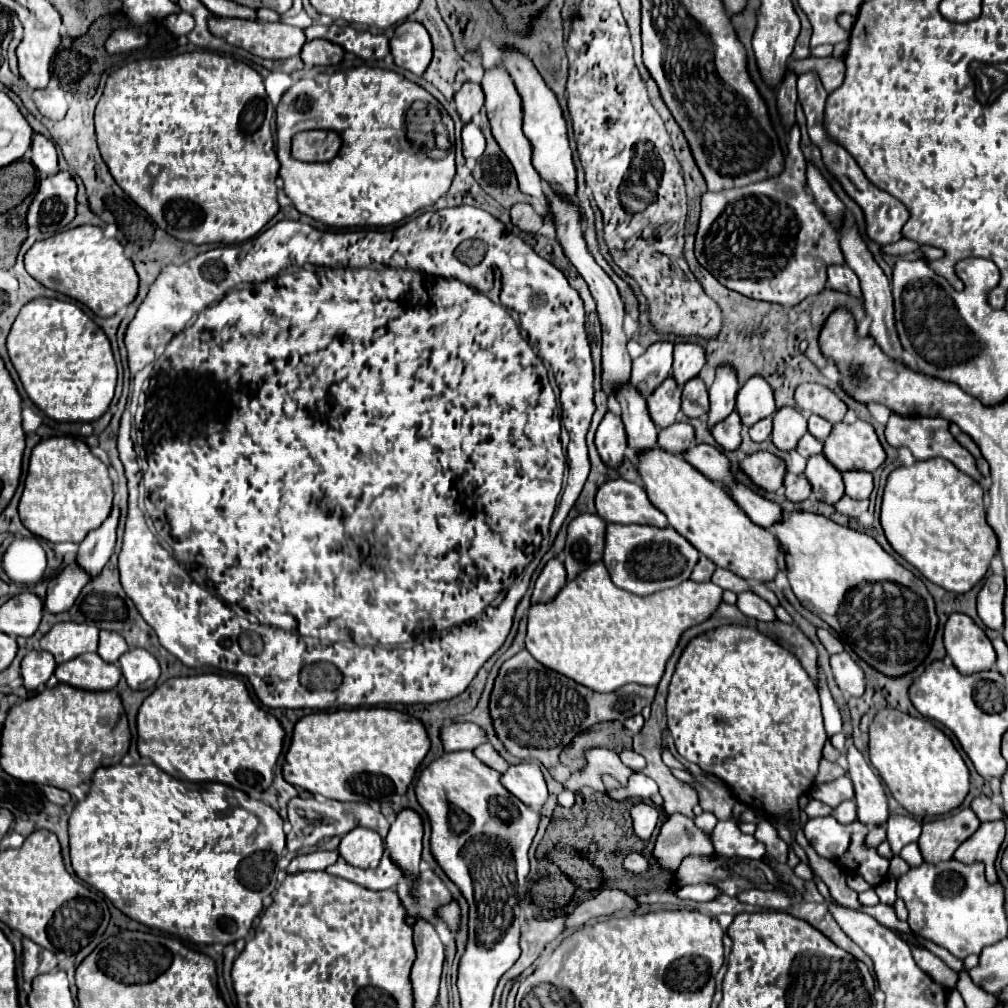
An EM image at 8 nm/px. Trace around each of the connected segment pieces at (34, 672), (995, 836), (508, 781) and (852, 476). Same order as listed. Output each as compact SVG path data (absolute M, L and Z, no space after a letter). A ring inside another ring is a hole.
M31 650L21 662L21 676L23 676L23 686L27 690L37 690L41 684L45 684L53 670L55 670L55 660L49 656L49 652L39 652Z
M1003 820L981 824L979 830L955 850L953 858L961 860L963 864L973 864L973 862L985 864L985 878L989 884L995 884L997 882L995 858L1003 842L1003 836L1005 836Z
M519 762L509 766L509 770L501 776L501 784L533 810L539 810L549 796L543 772L535 762Z
M861 470L843 472L843 482L845 482L845 494L855 500L869 498L873 490L873 476L869 472L861 472Z

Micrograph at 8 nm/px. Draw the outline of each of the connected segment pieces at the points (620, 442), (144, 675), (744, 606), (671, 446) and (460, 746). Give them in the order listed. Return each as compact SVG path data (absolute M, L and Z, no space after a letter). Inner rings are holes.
M607 412L601 420L597 434L595 434L595 446L597 452L607 468L619 468L627 450L625 444L625 428L621 424L621 418Z
M143 648L125 652L119 658L119 666L121 666L121 672L123 672L129 688L133 688L133 690L153 688L161 674L159 662Z
M751 592L739 594L737 606L739 606L739 610L741 610L745 616L755 618L755 620L759 620L759 622L775 622L775 620L777 620L773 606L769 606L769 604L767 604L763 598L759 598L757 594L751 594Z
M677 422L677 424L671 424L669 428L663 428L659 432L657 446L661 450L665 450L665 452L683 456L691 448L693 438L695 438L693 428L689 424L685 424L685 422Z
M473 722L449 724L441 730L441 740L443 740L445 752L475 750L479 744L487 742L487 732Z

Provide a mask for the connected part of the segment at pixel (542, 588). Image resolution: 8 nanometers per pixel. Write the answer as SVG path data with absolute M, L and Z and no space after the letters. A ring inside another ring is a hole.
M549 560L535 582L531 602L553 600L561 592L561 588L565 586L565 582L567 582L565 580L565 566L559 560Z

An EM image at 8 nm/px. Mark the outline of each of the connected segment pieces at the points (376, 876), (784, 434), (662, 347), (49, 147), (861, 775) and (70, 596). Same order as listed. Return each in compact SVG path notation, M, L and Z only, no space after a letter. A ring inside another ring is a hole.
M385 850L383 854L383 860L377 868L369 868L369 870L359 870L359 868L353 868L349 864L345 864L345 860L337 860L333 866L327 868L329 874L335 874L335 876L341 876L345 880L351 880L359 886L365 886L369 890L389 890L389 888L395 888L403 878L405 878L405 872L391 860L389 852Z
M785 406L775 412L771 440L779 450L785 450L785 452L795 450L797 442L805 432L807 432L807 420L797 408Z
M655 342L647 348L645 354L633 360L631 384L643 396L649 396L671 372L673 362L673 344Z
M41 134L33 136L29 158L41 174L51 174L57 170L57 148L51 140Z
M855 746L847 748L847 774L855 786L855 804L857 818L863 824L879 826L887 822L887 798L881 786L881 780L873 774L865 758Z
M69 566L65 568L57 578L53 578L49 582L49 588L47 588L47 596L45 596L45 610L51 612L51 614L61 614L61 612L67 612L81 588L89 582L89 578L85 576L85 572L81 572L81 568L77 566Z

